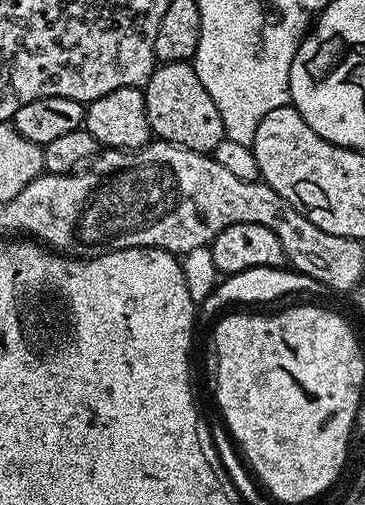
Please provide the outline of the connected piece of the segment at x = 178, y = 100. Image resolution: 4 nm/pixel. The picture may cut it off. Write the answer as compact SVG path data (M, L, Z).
M190 61L159 64L146 80L144 92L150 131L157 140L171 141L185 149L210 155L216 143L226 136L220 111L216 103L212 103L212 95L208 95L204 83L200 83L200 75L196 75Z

